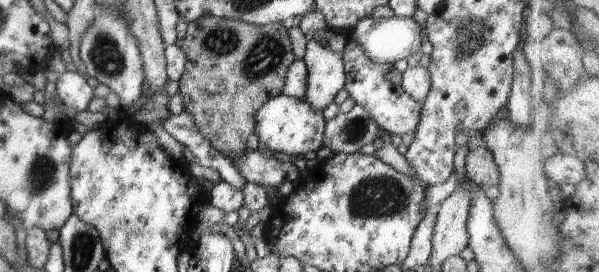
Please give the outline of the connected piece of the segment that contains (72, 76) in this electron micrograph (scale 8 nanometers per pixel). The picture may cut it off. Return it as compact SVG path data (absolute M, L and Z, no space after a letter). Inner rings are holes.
M73 68L59 74L55 82L56 94L68 113L87 111L89 101L93 99L94 91L87 83L87 79L77 73Z

